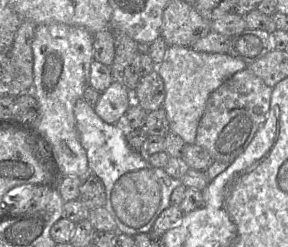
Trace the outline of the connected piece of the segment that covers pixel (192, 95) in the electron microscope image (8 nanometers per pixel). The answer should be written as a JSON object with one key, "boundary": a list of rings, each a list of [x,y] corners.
{"boundary":[[[169,46],[164,60],[156,67],[165,86],[165,110],[170,131],[186,144],[195,144],[199,122],[210,95],[235,73],[248,65],[229,54],[197,52],[191,47]]]}

